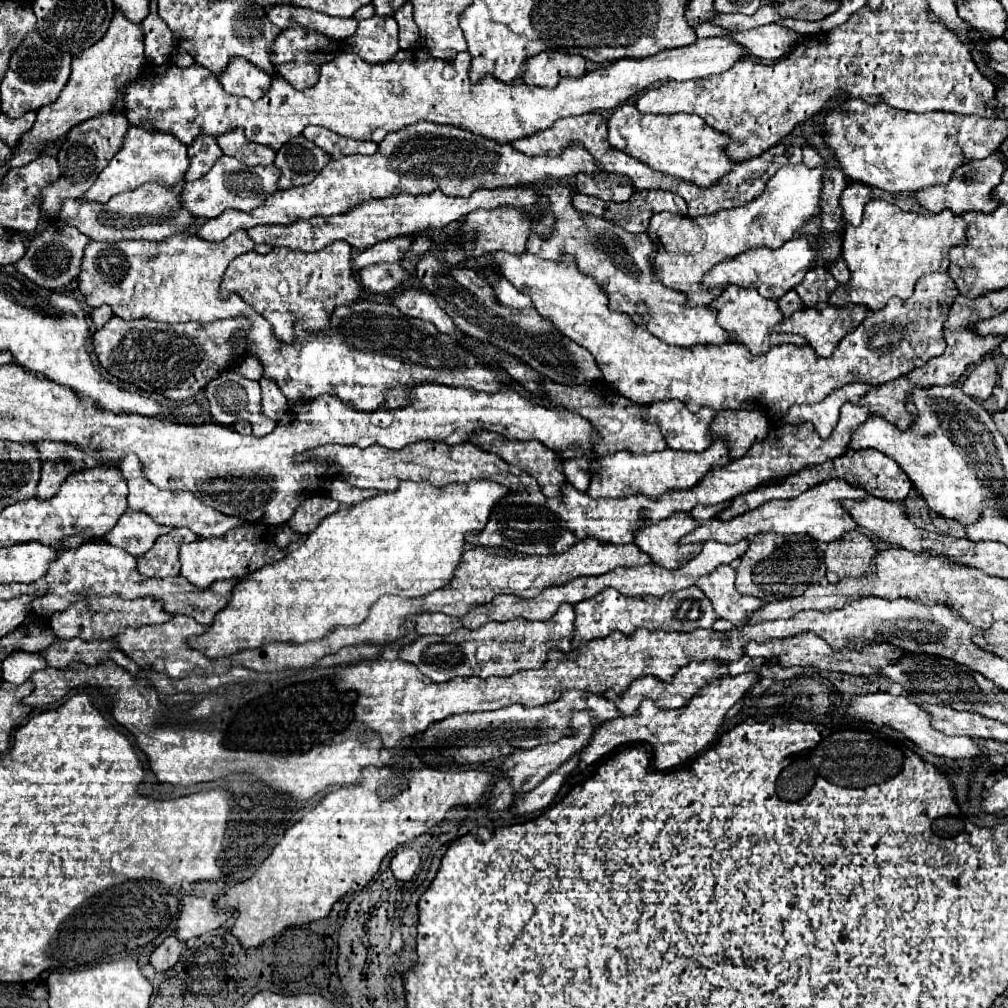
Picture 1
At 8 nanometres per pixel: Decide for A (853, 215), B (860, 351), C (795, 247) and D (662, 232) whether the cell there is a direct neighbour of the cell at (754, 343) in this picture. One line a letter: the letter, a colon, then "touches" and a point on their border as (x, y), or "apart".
A: apart
B: touches (769, 348)
C: touches (754, 288)
D: touches (718, 296)

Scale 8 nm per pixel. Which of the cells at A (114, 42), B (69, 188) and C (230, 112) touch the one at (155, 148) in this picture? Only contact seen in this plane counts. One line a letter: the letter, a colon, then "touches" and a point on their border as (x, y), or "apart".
A: apart
B: touches (107, 162)
C: touches (172, 135)

